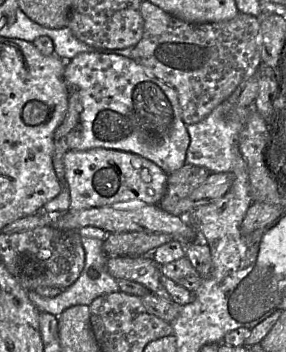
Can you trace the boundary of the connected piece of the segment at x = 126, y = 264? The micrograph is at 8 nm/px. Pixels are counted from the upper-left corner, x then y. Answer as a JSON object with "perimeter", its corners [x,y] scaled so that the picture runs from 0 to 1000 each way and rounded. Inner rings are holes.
{"perimeter":[[[531,724],[378,730],[374,767],[406,795],[441,793],[490,804],[524,832],[580,852],[598,849],[559,798],[559,756]]]}

